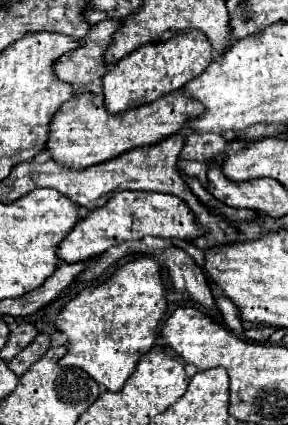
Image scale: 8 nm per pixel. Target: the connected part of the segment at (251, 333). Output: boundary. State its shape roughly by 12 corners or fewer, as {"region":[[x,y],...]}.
{"region":[[252,328],[244,334],[254,342],[268,342],[272,328]]}

